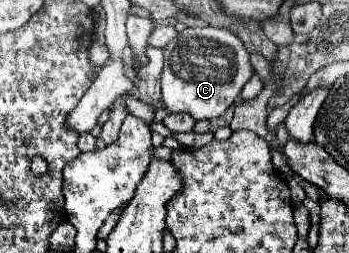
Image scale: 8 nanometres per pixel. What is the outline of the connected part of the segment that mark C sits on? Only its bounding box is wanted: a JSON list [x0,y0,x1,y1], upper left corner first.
[162,27,252,121]

